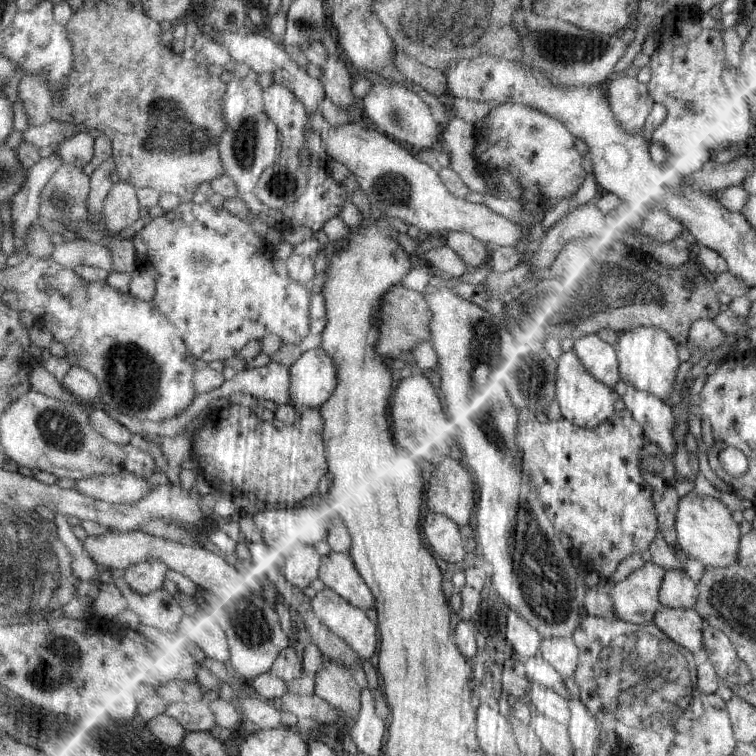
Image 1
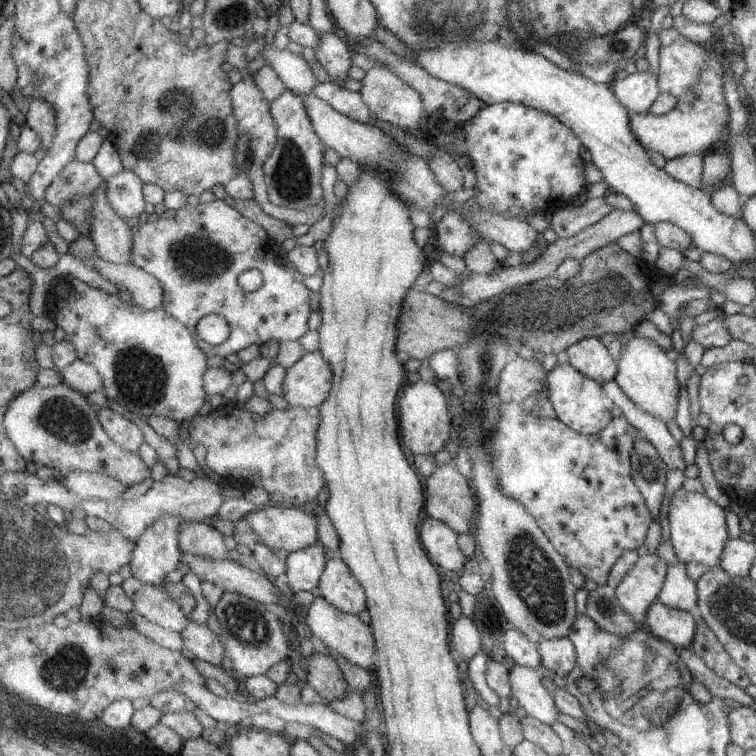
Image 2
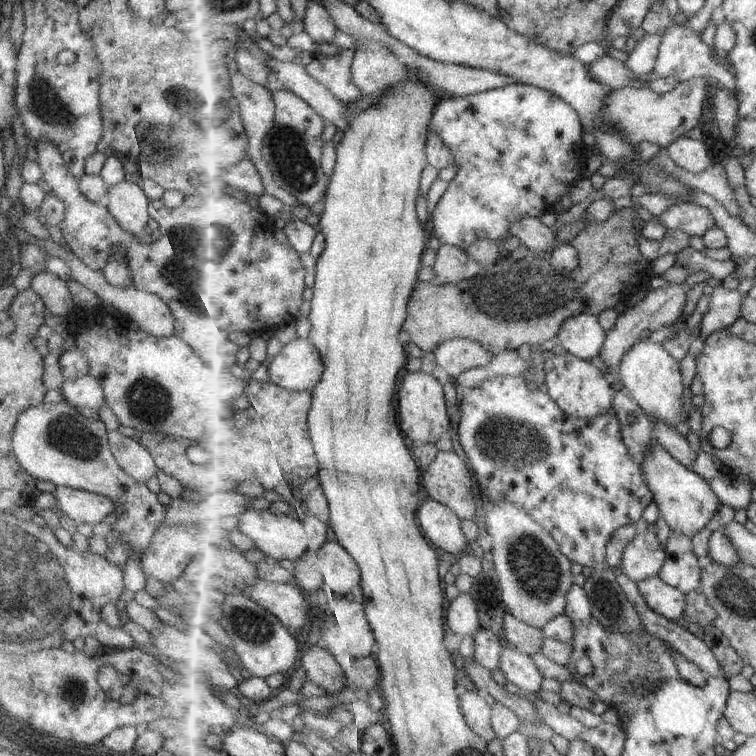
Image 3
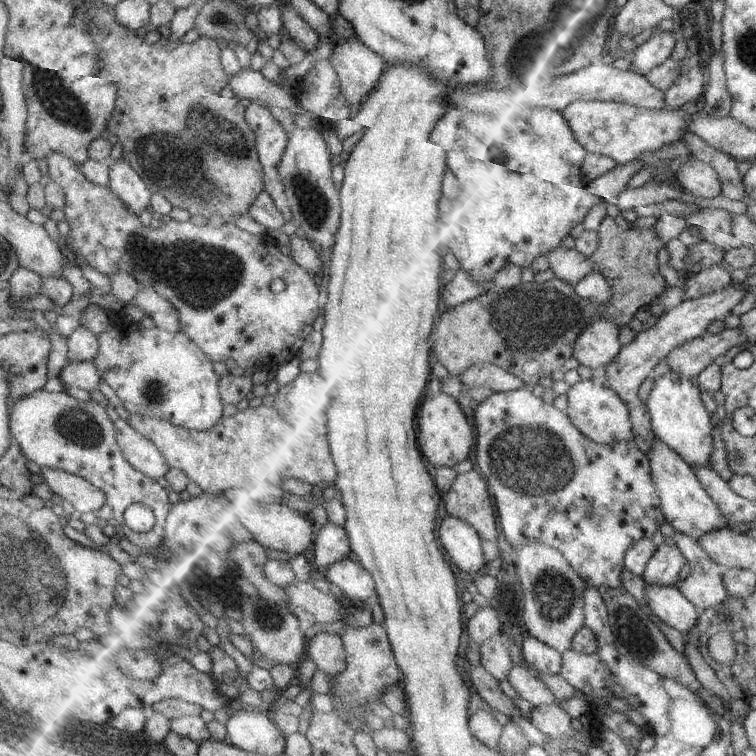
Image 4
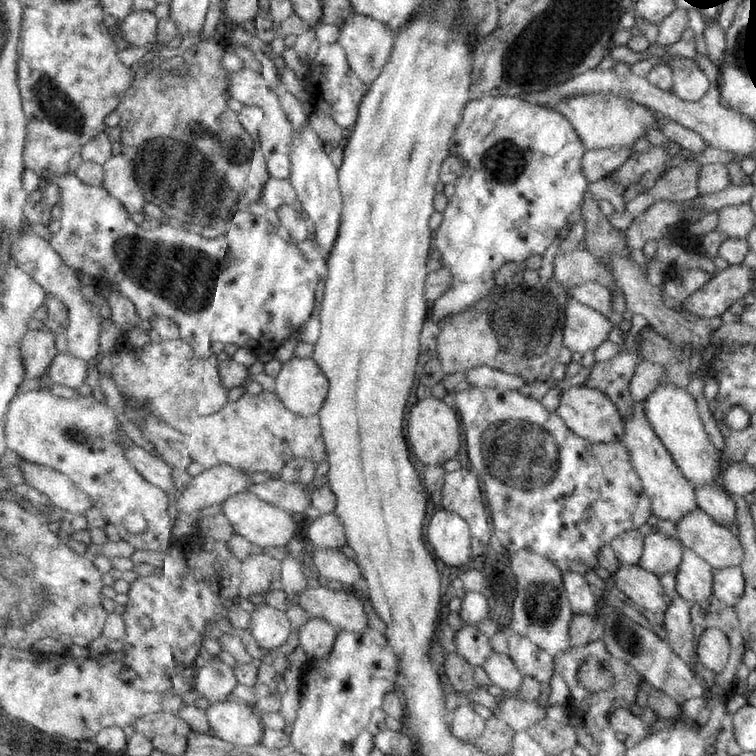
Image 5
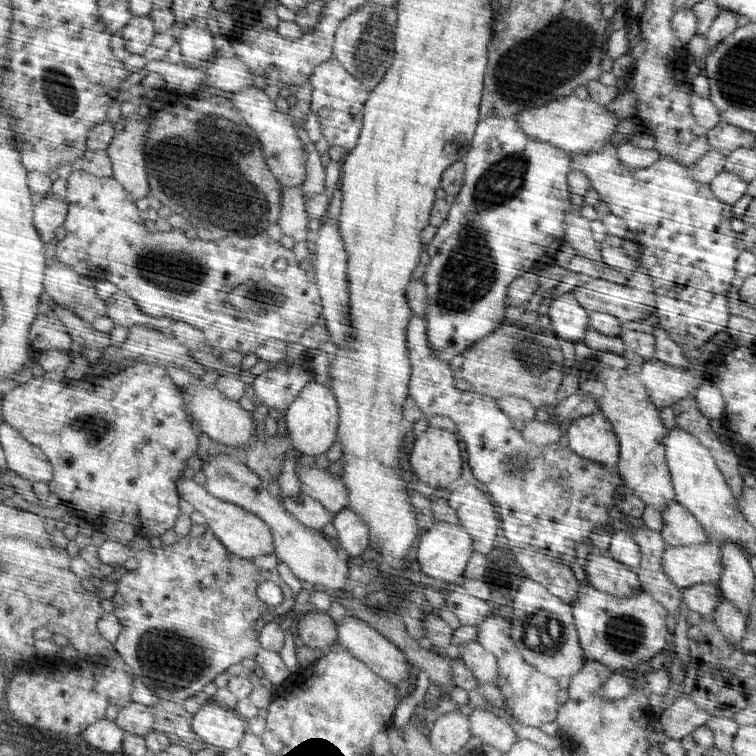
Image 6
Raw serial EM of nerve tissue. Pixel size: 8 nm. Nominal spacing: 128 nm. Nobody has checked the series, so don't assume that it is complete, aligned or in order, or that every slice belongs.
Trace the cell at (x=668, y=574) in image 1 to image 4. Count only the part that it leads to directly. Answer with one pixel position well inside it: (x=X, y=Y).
(x=705, y=588)

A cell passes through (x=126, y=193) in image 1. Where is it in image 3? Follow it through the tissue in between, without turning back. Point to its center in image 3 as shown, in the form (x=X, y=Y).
(x=129, y=203)

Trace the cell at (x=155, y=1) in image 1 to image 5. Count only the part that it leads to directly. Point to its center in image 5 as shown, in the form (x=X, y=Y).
(x=143, y=28)

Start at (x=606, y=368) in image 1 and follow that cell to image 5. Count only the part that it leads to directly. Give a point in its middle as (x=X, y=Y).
(x=585, y=330)

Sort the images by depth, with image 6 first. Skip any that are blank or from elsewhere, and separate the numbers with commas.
6, 5, 4, 3, 2, 1

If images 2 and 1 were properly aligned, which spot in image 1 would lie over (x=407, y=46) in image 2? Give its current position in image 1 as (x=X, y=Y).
(x=403, y=50)

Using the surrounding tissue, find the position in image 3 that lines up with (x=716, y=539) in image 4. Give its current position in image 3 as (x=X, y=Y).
(x=698, y=522)

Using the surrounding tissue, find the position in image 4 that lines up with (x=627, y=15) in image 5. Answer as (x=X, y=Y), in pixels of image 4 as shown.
(x=621, y=17)

